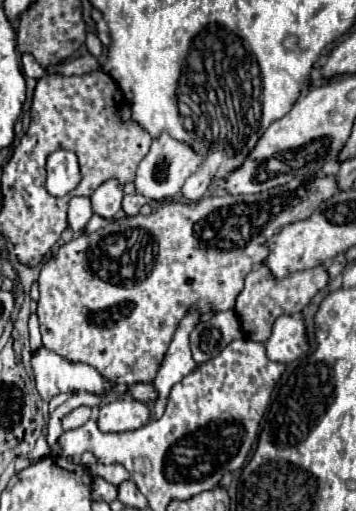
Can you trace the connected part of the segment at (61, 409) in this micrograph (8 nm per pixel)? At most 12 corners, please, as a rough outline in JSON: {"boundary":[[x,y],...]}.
{"boundary":[[86,391],[60,393],[48,403],[48,445],[58,457],[60,421],[72,407],[98,407],[102,397]]}

